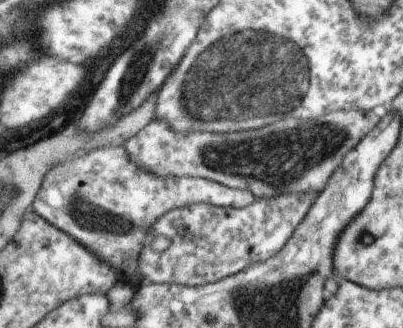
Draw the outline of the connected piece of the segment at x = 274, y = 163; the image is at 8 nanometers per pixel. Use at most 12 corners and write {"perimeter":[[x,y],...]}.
{"perimeter":[[371,112],[186,134],[152,119],[121,145],[155,177],[256,199],[317,196]]}

